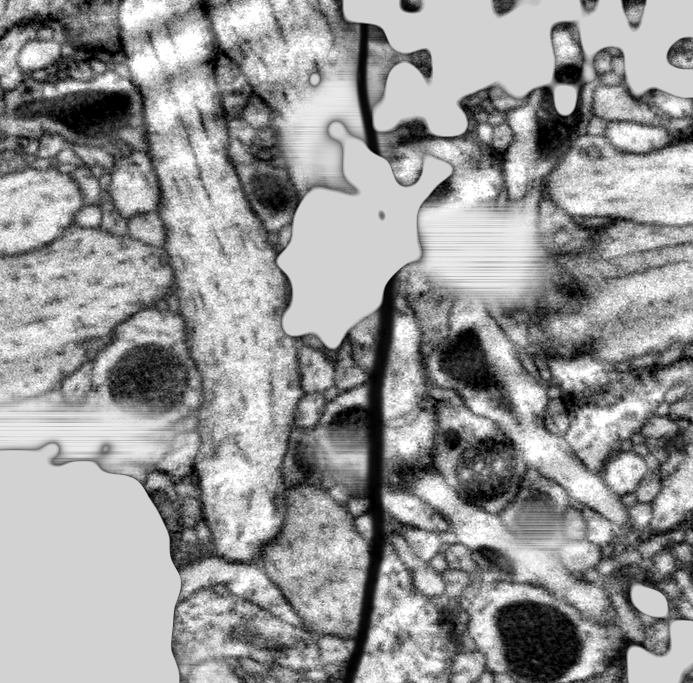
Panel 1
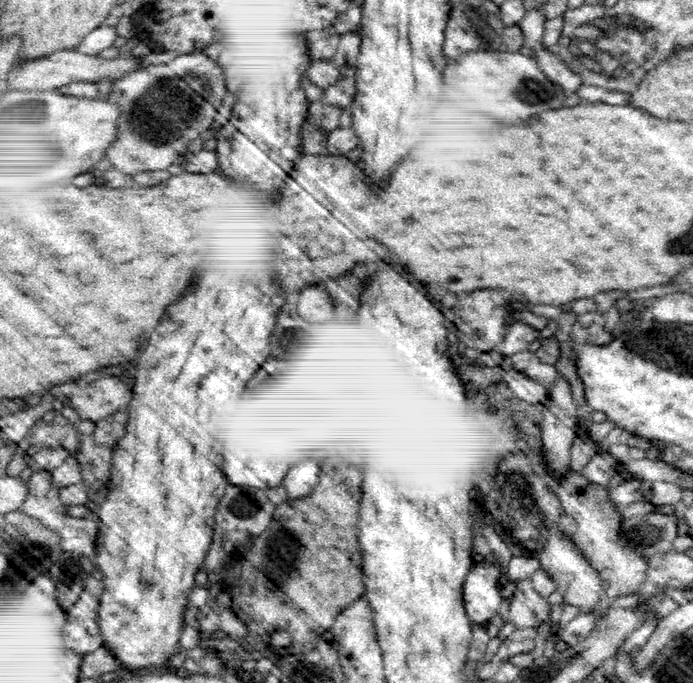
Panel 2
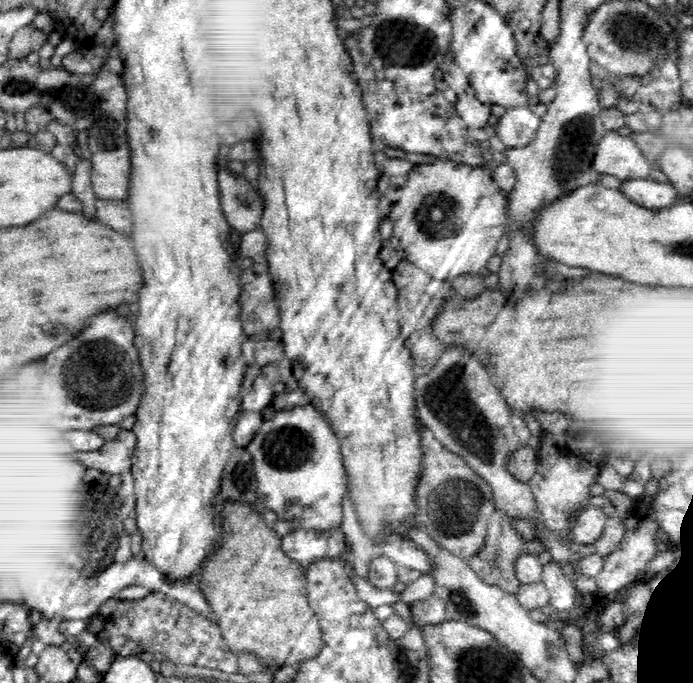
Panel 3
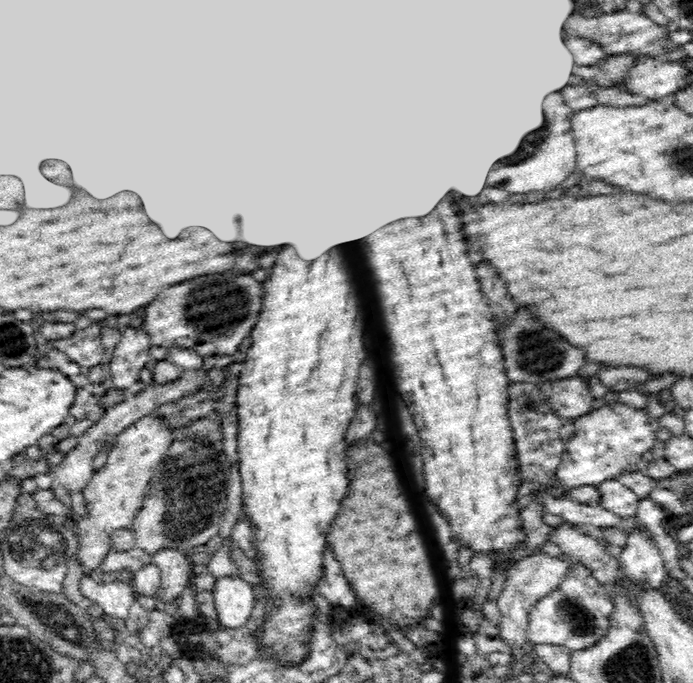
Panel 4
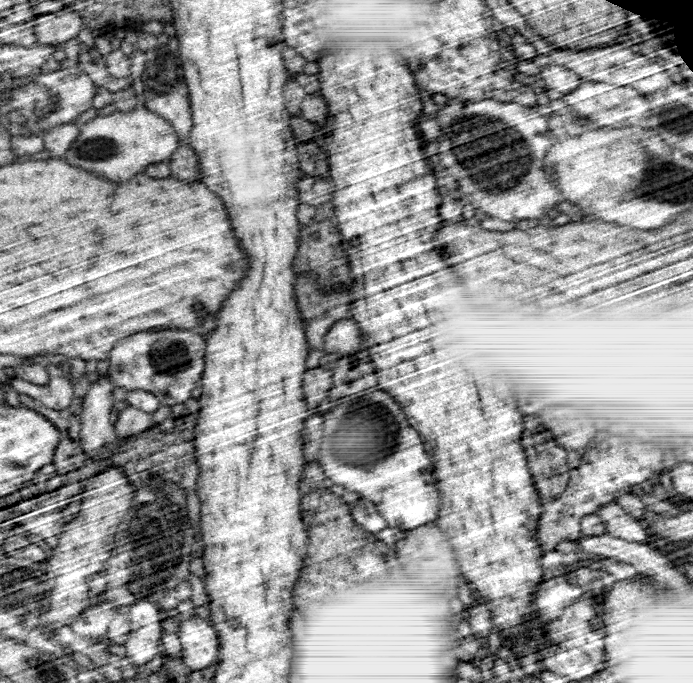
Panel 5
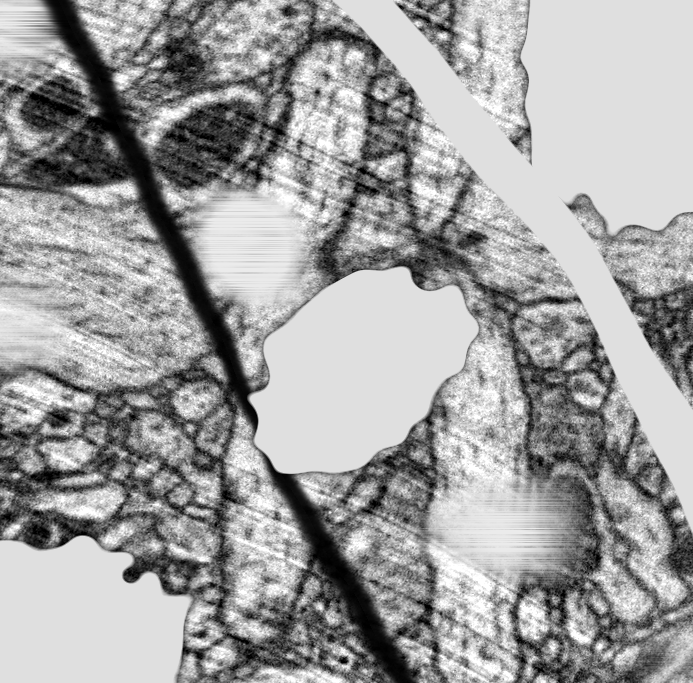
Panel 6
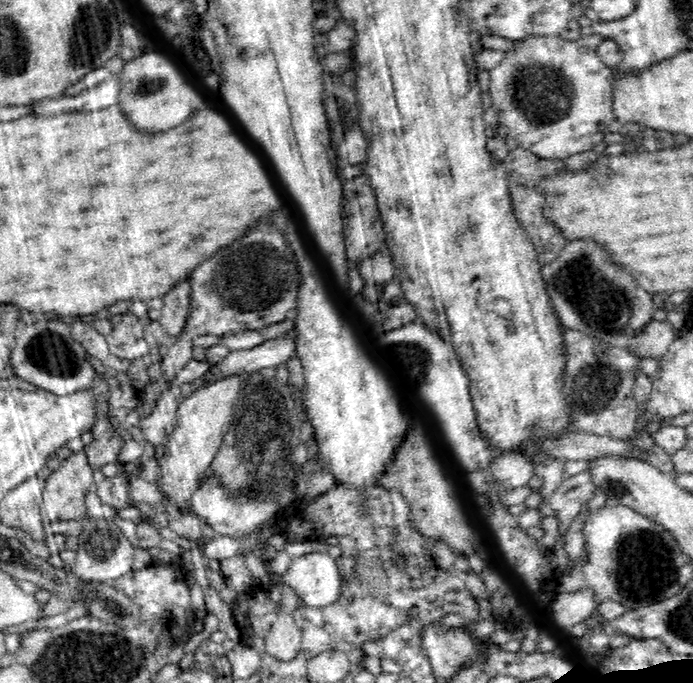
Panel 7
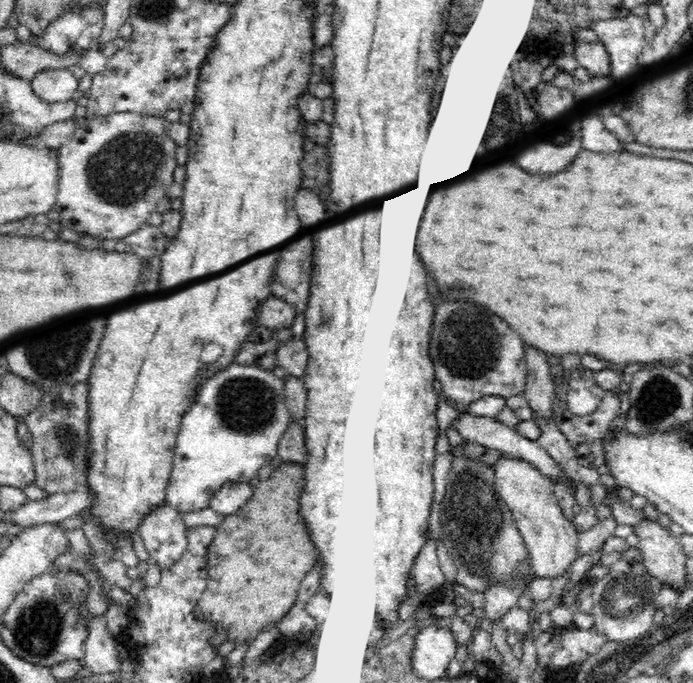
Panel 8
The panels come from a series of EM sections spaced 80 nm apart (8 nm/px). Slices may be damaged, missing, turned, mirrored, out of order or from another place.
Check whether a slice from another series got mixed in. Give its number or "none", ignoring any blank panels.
none

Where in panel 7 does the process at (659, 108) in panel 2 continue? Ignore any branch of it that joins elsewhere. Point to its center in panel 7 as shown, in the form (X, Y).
(43, 37)

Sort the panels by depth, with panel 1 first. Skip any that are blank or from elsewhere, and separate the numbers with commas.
1, 3, 7, 8, 4, 5, 6, 2

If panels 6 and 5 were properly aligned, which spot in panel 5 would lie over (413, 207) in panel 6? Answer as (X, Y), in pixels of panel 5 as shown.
(288, 230)

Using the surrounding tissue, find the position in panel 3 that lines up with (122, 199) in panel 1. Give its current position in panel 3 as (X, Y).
(100, 188)

